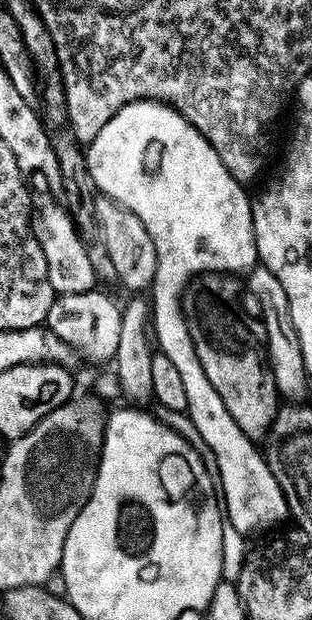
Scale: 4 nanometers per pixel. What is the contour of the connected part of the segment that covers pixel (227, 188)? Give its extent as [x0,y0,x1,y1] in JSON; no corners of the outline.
[86,98,289,536]

